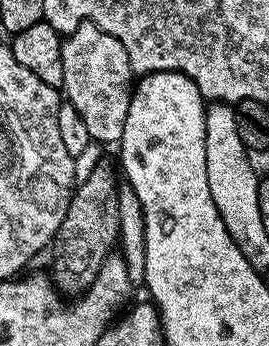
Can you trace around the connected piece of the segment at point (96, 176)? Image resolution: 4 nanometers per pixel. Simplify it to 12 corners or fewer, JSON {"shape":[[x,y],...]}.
{"shape":[[99,164],[72,191],[51,252],[67,298],[93,286],[119,238],[120,177]]}

